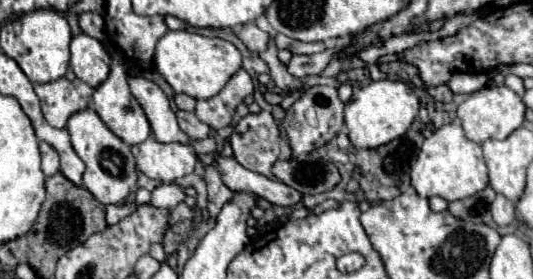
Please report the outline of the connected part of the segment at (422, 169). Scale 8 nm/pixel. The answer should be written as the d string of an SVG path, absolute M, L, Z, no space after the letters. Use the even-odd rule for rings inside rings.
M445 124L433 132L417 152L417 159L410 166L410 180L417 194L423 198L441 196L447 202L469 198L489 184L482 146L465 136L461 124Z

